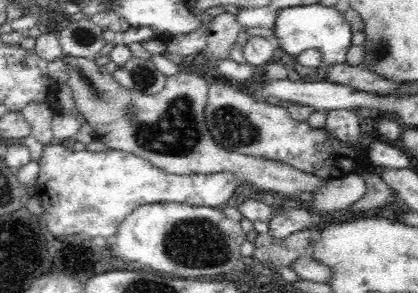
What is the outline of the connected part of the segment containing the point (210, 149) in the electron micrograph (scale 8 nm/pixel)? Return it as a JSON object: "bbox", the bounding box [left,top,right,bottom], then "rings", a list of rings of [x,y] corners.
{"bbox":[63,55,329,196],"rings":[[[63,55],[63,61],[67,64],[69,79],[66,84],[72,89],[74,97],[74,113],[83,122],[89,123],[93,128],[94,139],[105,144],[106,149],[123,151],[125,153],[138,155],[149,160],[155,167],[173,173],[175,175],[189,175],[202,172],[230,173],[237,176],[241,183],[248,183],[258,192],[271,192],[271,194],[293,196],[299,191],[315,193],[319,186],[326,184],[329,179],[315,178],[309,173],[295,170],[293,166],[287,166],[285,162],[253,157],[247,154],[232,152],[213,139],[212,132],[208,130],[205,119],[205,105],[208,102],[209,84],[198,71],[182,69],[176,74],[169,76],[165,87],[155,95],[145,95],[143,92],[134,92],[124,88],[111,73],[101,73],[99,66],[92,58],[78,58],[77,56]]]}

